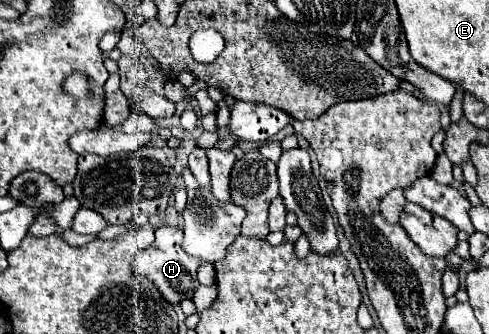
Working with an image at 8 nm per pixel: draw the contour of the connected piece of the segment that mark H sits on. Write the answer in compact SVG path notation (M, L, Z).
M159 227L155 229L155 241L149 249L145 249L133 263L133 271L153 281L153 285L159 289L163 299L171 305L179 305L183 299L191 299L195 289L199 287L197 281L197 269L203 263L199 257L191 257L183 251L183 231L179 227Z

